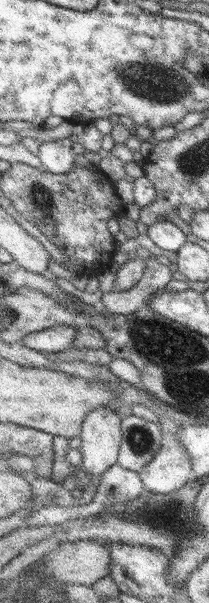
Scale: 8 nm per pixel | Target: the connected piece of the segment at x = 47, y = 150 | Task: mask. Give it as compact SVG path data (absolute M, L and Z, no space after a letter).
M69 137L44 143L38 157L49 172L59 175L74 169L75 160L79 156L75 153L73 141Z

